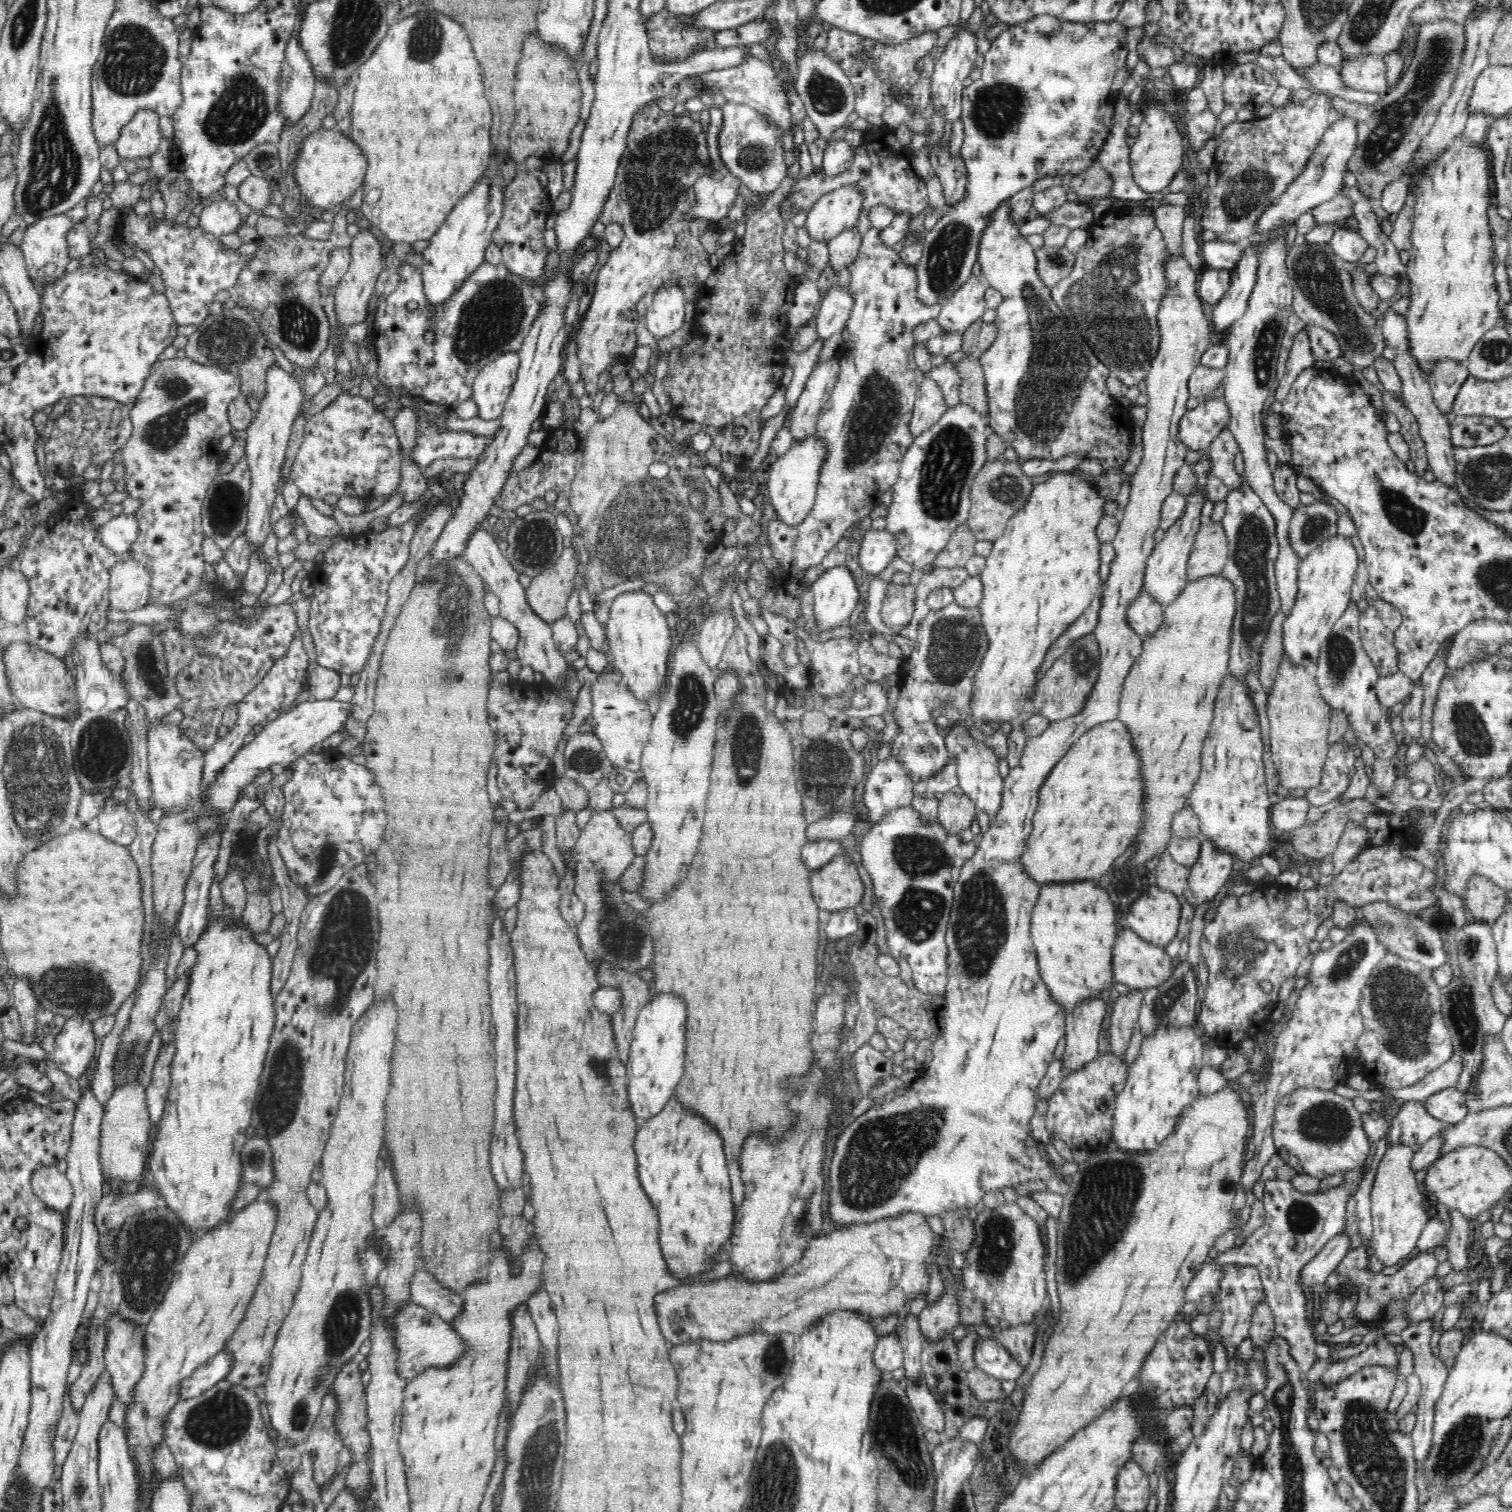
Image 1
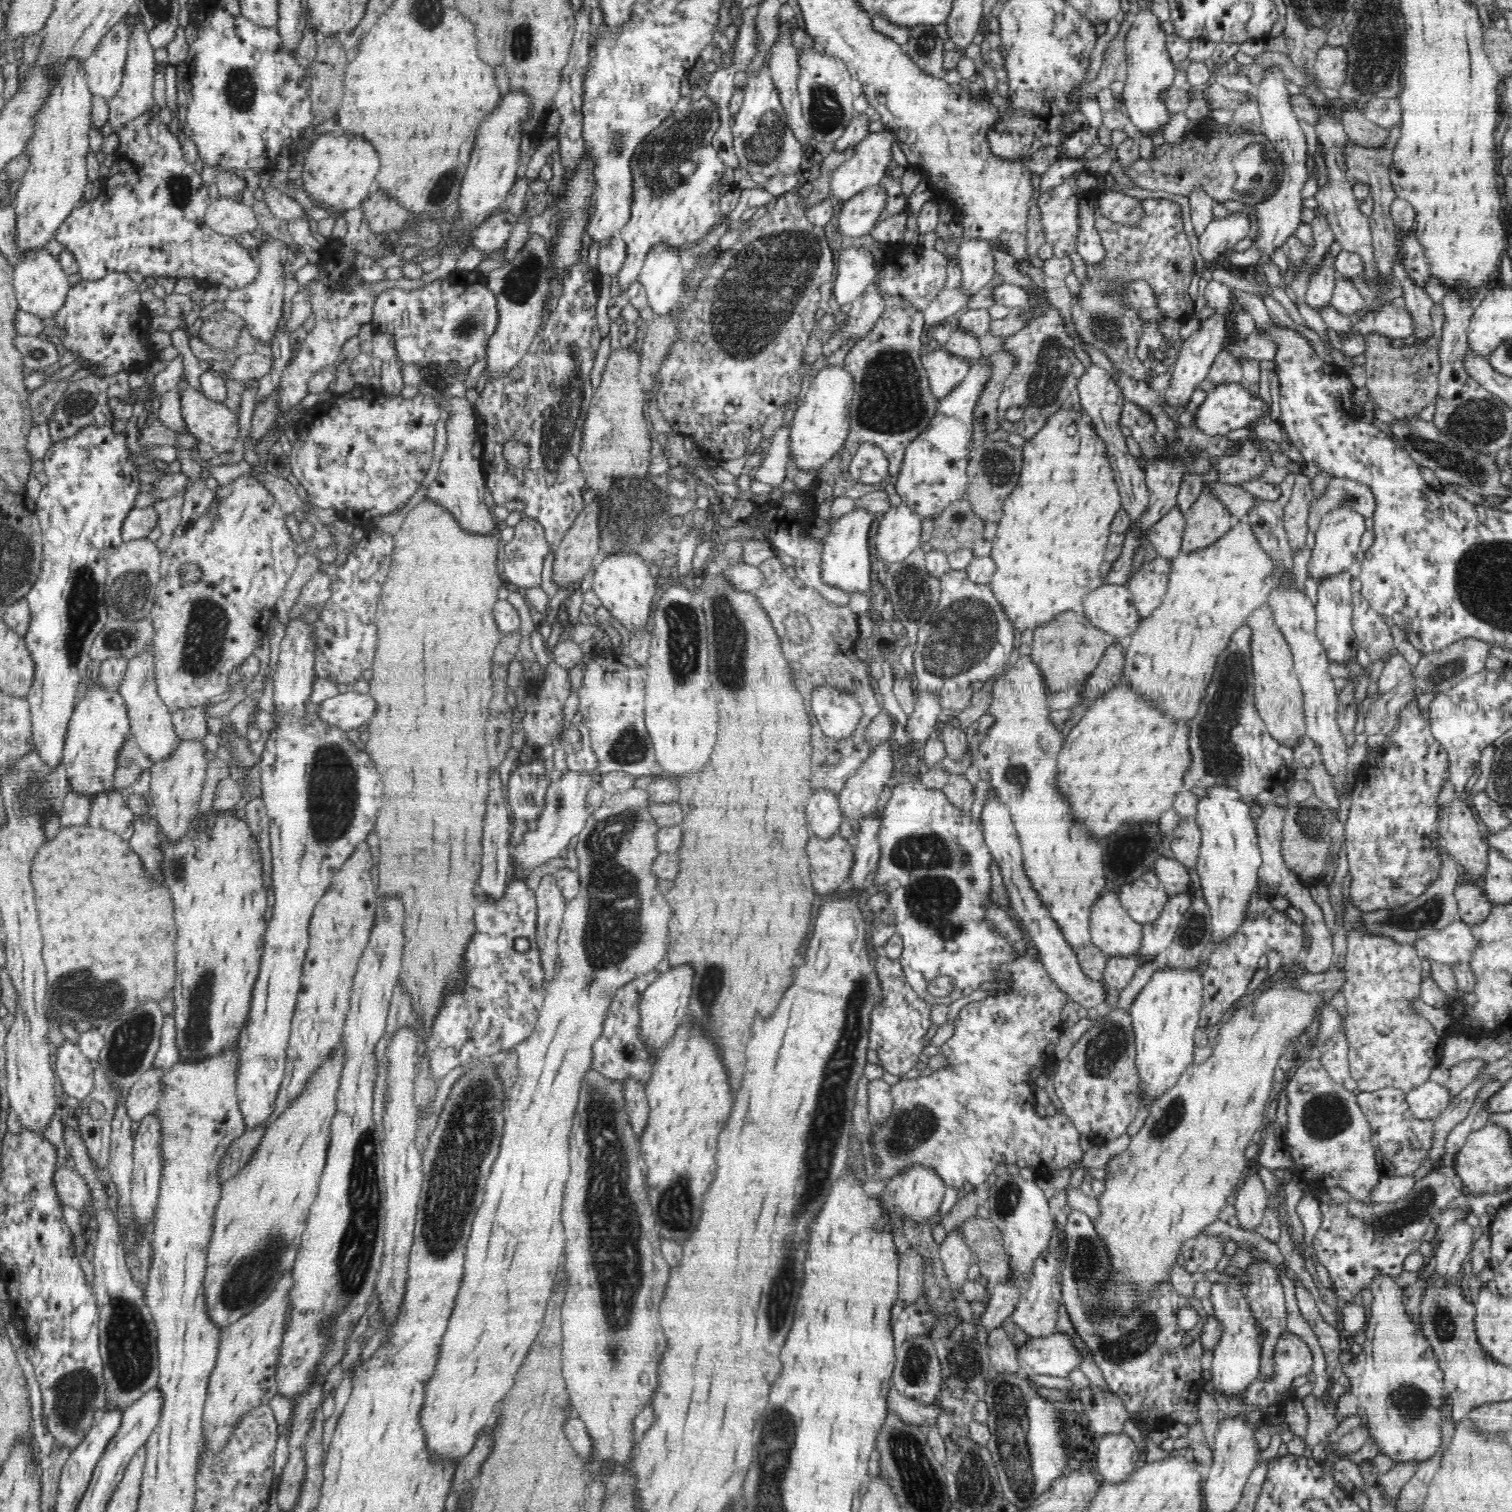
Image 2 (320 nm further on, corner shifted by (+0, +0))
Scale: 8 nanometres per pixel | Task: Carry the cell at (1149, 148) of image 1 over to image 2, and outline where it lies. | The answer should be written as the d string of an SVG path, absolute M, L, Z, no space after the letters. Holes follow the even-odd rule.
M1150 2L1144 10L1136 14L1125 38L1127 54L1127 79L1123 91L1123 101L1132 123L1150 137L1150 132L1162 132L1170 121L1170 111L1164 107L1163 92L1174 84L1176 66L1172 63L1166 46L1166 33L1160 25L1161 20L1152 13Z

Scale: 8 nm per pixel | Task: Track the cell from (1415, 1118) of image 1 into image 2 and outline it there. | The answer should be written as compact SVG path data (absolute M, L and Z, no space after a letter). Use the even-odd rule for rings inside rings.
M1398 1088L1357 1092L1356 1103L1371 1126L1371 1141L1375 1146L1381 1177L1412 1176L1429 1154L1434 1132L1433 1120L1420 1120L1414 1116L1406 1103L1406 1093Z

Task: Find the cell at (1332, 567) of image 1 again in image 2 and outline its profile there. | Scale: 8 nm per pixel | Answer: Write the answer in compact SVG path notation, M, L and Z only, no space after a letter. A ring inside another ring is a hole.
M1339 506L1330 509L1320 521L1316 534L1316 545L1308 563L1308 576L1322 582L1326 576L1334 576L1349 570L1352 563L1360 559L1360 541L1364 534L1364 515L1348 507Z

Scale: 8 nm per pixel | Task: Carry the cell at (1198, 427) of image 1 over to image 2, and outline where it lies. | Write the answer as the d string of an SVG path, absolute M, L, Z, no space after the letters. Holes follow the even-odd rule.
M1222 383L1216 385L1216 388L1207 394L1204 402L1197 408L1194 425L1204 434L1213 437L1252 426L1256 422L1261 422L1266 414L1268 414L1268 405L1260 396L1248 392L1241 383Z

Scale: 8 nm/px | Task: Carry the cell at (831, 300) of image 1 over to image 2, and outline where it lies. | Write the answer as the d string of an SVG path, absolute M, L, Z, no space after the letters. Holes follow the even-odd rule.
M849 247L840 251L838 270L832 292L832 305L839 308L853 303L868 284L877 276L875 260L870 250L863 247Z

